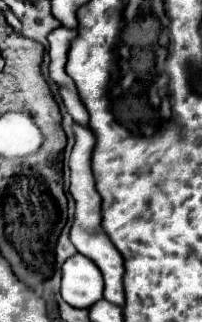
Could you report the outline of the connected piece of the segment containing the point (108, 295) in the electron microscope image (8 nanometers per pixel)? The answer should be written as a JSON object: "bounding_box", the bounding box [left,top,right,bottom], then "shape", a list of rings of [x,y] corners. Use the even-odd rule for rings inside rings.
{"bounding_box":[70,125,124,305],"shape":[[[74,125],[74,133],[76,133],[76,145],[72,149],[70,155],[70,193],[76,201],[76,217],[70,229],[70,239],[74,243],[74,247],[86,255],[88,259],[92,259],[98,269],[104,275],[104,291],[103,297],[106,301],[114,303],[114,305],[124,305],[124,285],[122,285],[122,277],[124,277],[124,261],[122,255],[118,253],[118,249],[114,247],[114,243],[110,241],[110,237],[106,235],[106,231],[102,229],[102,199],[100,193],[96,191],[96,181],[90,169],[90,153],[94,153],[94,133],[86,127]]]}

